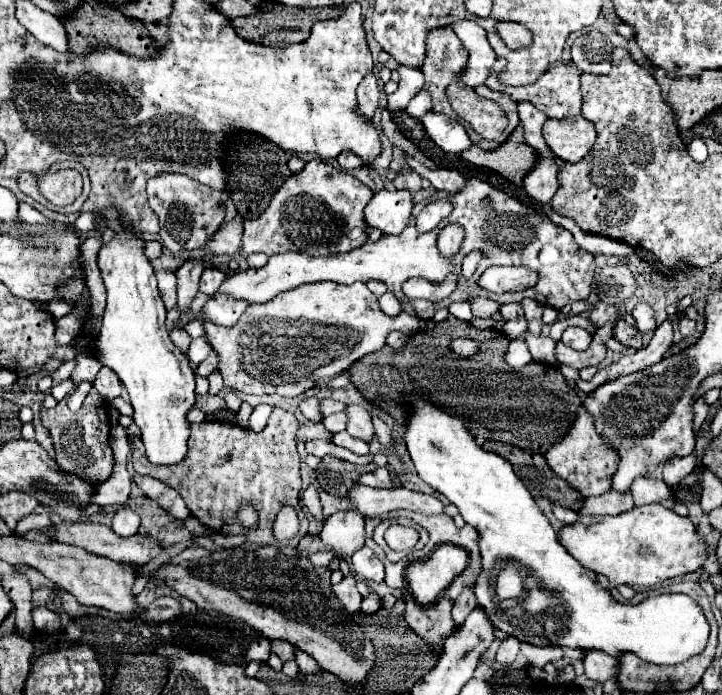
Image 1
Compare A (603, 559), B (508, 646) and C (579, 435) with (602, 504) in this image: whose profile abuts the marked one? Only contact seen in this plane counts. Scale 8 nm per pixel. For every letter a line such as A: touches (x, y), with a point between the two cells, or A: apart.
A: touches (607, 515)
B: apart
C: touches (597, 495)

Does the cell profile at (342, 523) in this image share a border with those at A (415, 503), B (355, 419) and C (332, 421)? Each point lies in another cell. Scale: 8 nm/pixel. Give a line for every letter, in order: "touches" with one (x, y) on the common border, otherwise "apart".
A: touches (359, 513)
B: apart
C: apart

